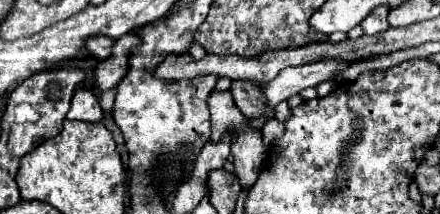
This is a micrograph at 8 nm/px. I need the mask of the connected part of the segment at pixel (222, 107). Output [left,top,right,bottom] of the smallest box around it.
[207,89,267,187]

